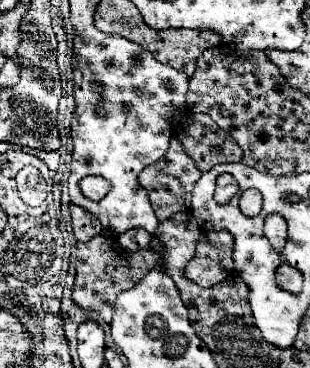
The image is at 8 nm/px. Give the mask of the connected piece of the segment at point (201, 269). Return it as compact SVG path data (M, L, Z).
M202 232L196 254L188 262L184 276L202 288L210 288L230 276L232 262L232 236L228 232Z

